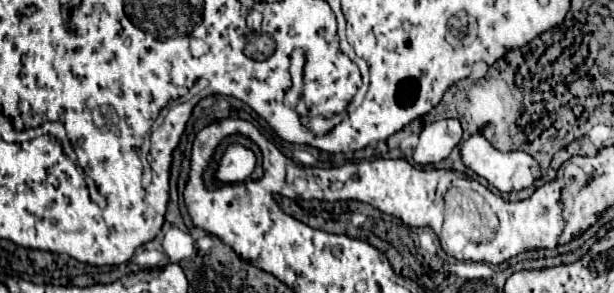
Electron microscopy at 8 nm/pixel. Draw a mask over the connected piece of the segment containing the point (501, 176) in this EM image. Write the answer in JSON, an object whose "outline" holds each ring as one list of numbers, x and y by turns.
{"outline":[[483,140,477,162,471,162,471,158,463,158,463,162,499,192,519,192,541,178,541,168,533,156,525,152,499,152,487,140]]}

